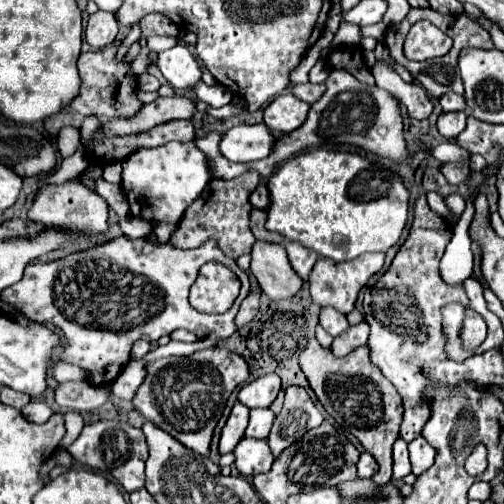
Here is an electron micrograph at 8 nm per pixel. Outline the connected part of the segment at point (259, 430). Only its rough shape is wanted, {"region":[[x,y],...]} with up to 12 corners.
{"region":[[252,409],[246,437],[266,439],[274,415],[270,409]]}

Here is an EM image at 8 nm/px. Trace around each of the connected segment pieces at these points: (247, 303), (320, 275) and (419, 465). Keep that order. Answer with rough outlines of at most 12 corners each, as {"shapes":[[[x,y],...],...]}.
{"shapes":[[[258,293],[242,301],[234,319],[236,327],[244,327],[258,313]],[[384,253],[346,263],[320,257],[308,279],[312,301],[344,315],[384,265]],[[424,437],[410,445],[412,473],[422,475],[434,463],[434,447]]]}

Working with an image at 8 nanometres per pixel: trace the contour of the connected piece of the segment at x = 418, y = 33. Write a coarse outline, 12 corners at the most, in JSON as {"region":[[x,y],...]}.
{"region":[[430,21],[414,23],[403,45],[412,61],[440,57],[452,39]]}

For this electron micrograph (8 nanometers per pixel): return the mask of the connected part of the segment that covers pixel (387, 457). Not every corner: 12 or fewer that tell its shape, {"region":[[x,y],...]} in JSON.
{"region":[[312,339],[300,367],[322,407],[392,477],[402,401],[368,347]]}

